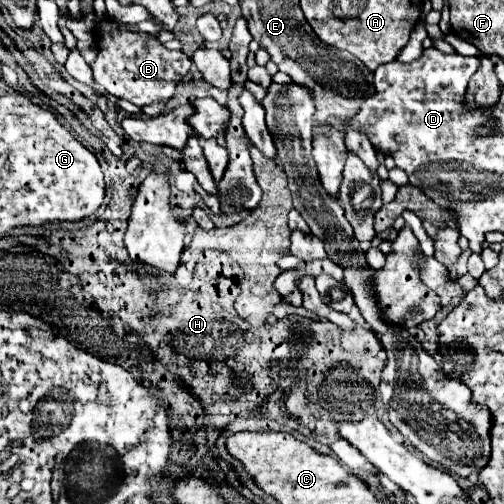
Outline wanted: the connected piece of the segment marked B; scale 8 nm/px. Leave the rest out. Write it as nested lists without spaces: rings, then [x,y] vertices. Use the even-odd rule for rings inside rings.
[[[110,18],[98,22],[96,44],[98,56],[92,64],[94,80],[112,96],[124,98],[140,108],[168,100],[174,94],[176,84],[190,74],[192,62],[184,52],[170,52],[154,36],[134,34],[128,30],[126,24],[116,24]]]

